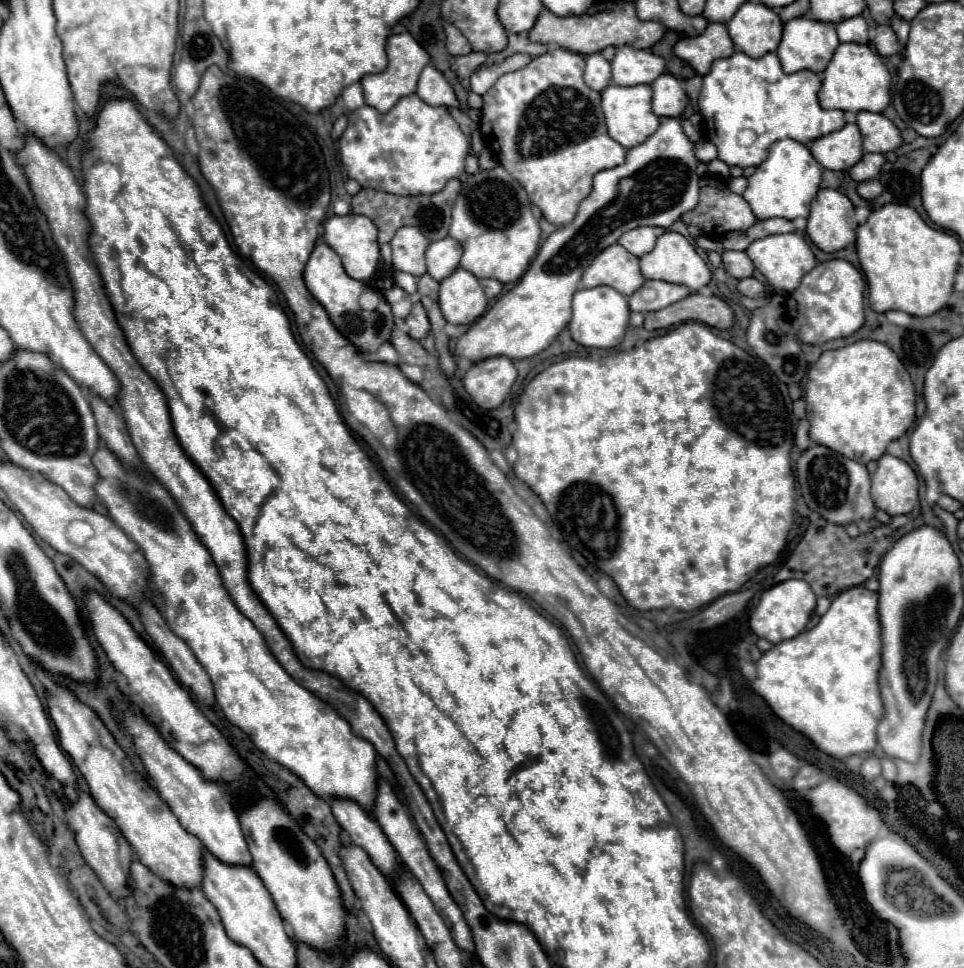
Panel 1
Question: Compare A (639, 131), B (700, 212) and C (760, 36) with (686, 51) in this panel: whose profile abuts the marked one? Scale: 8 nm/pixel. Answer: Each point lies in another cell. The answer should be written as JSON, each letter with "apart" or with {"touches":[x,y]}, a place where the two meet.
{"A":"apart","B":"apart","C":{"touches":[730,37]}}

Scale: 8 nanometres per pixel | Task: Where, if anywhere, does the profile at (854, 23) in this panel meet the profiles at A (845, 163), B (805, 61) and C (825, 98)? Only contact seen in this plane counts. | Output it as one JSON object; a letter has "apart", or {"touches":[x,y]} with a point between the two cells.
{"A":"apart","B":{"touches":[836,33]},"C":{"touches":[854,42]}}

